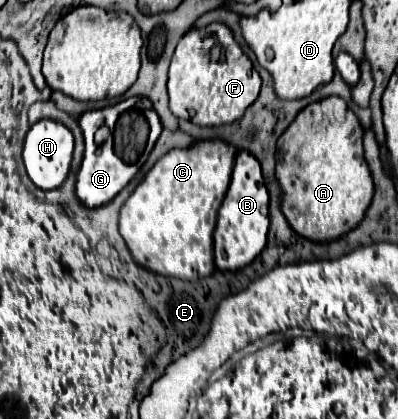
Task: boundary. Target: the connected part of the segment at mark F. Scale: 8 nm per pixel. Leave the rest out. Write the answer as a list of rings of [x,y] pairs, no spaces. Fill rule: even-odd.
[[[214,23],[206,29],[190,29],[182,37],[172,57],[168,79],[170,109],[176,117],[202,127],[232,123],[258,99],[258,93],[260,77],[228,27]]]

